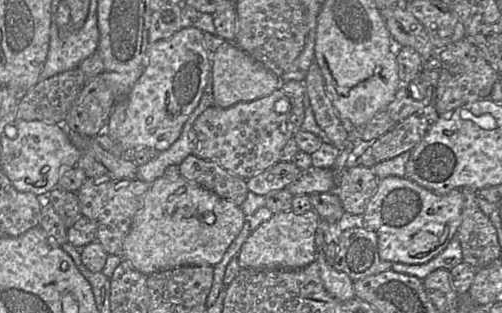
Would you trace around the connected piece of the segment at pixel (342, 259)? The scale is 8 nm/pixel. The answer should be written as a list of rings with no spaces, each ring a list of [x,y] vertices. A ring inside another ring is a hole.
[[[364,226],[348,227],[337,234],[337,255],[332,267],[337,271],[344,272],[353,281],[376,275],[389,270],[393,263],[382,261],[378,253],[377,234]]]

